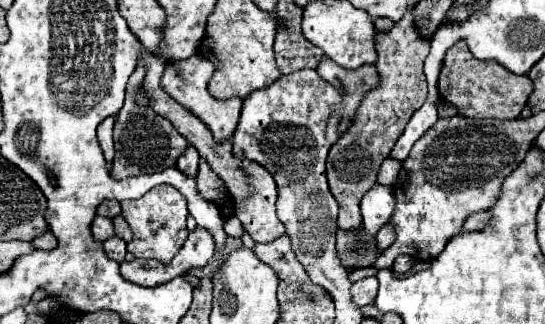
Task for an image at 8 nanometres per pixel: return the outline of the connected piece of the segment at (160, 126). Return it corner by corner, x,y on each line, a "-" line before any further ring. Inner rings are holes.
141,60
129,78
127,98
115,120
115,158
113,158
111,176
117,180
129,176
141,176
141,174
155,174
169,166
175,166
177,158
187,148
187,140
173,128
169,120
155,114
153,108
137,106
135,98
139,86
143,84
143,78
145,78
145,62

